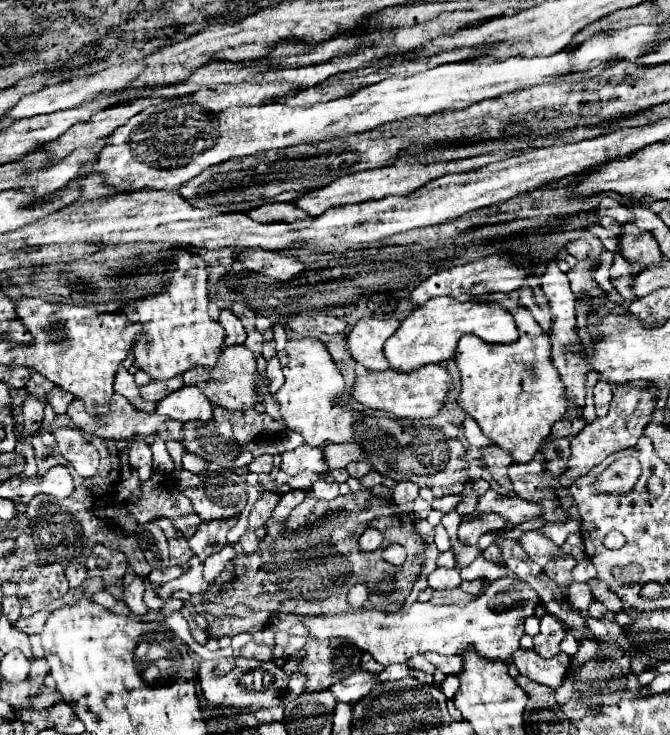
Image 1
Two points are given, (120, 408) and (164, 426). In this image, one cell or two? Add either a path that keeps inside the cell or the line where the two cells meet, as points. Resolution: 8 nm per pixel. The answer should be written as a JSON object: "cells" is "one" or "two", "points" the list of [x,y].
{"cells":"one","points":[[139,419]]}

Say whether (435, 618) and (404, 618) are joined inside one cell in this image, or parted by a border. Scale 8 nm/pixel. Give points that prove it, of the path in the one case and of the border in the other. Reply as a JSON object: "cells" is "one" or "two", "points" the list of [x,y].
{"cells":"one","points":[[419,620]]}

